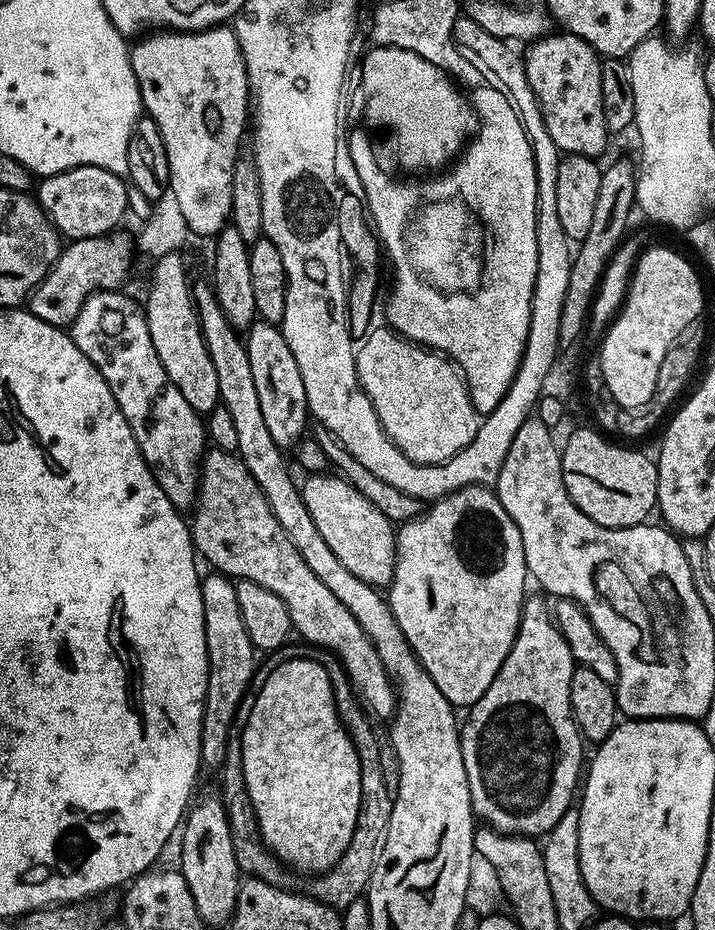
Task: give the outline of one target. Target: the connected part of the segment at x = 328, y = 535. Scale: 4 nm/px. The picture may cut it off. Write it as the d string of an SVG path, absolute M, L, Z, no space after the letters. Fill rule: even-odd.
M312 474L307 477L308 481L303 481L302 495L306 502L306 510L310 510L310 518L314 518L314 526L318 526L318 530L322 533L322 539L330 546L330 550L334 550L334 555L342 561L342 566L346 566L346 570L351 570L353 574L358 574L358 578L362 578L362 582L374 584L377 586L387 586L392 583L392 575L396 573L396 533L397 529L394 524L387 520L381 510L374 506L363 497L350 483L339 474Z

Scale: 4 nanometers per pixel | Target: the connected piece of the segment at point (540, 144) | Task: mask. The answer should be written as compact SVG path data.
M461 14L456 19L456 25L452 28L451 39L456 40L468 52L476 55L475 59L482 66L482 70L486 70L486 74L490 74L493 82L499 82L502 87L509 89L516 103L520 104L522 113L524 113L524 125L529 126L531 133L531 147L534 154L534 166L536 167L536 197L544 200L555 191L558 183L558 166L560 165L561 150L558 146L554 146L554 138L550 138L550 134L544 125L544 119L540 113L540 107L536 105L536 95L532 93L530 82L526 78L526 70L521 53L516 53L511 43L499 40L495 36L488 34L486 30L478 26L477 22L472 21L468 16Z

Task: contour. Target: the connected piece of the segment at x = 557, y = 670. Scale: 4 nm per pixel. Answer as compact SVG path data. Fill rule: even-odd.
M529 595L525 599L514 646L510 654L506 654L506 662L502 662L496 680L490 682L490 690L467 709L468 721L463 721L460 729L462 762L466 766L472 811L479 819L480 816L484 819L481 821L487 827L508 836L547 837L548 831L558 826L562 814L573 807L574 793L581 783L582 765L586 760L586 744L570 702L570 682L578 665L572 659L566 638L558 630L550 604L547 604L549 601L540 596Z

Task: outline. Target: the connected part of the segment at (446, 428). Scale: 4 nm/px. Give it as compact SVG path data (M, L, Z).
M398 330L372 333L376 336L371 338L374 340L372 344L380 344L376 346L376 352L382 356L394 356L394 360L390 360L390 370L378 370L378 386L364 386L362 390L370 398L388 437L416 464L445 464L450 458L454 458L454 454L466 450L466 446L476 440L485 415L474 406L473 387L454 362L451 352Z

